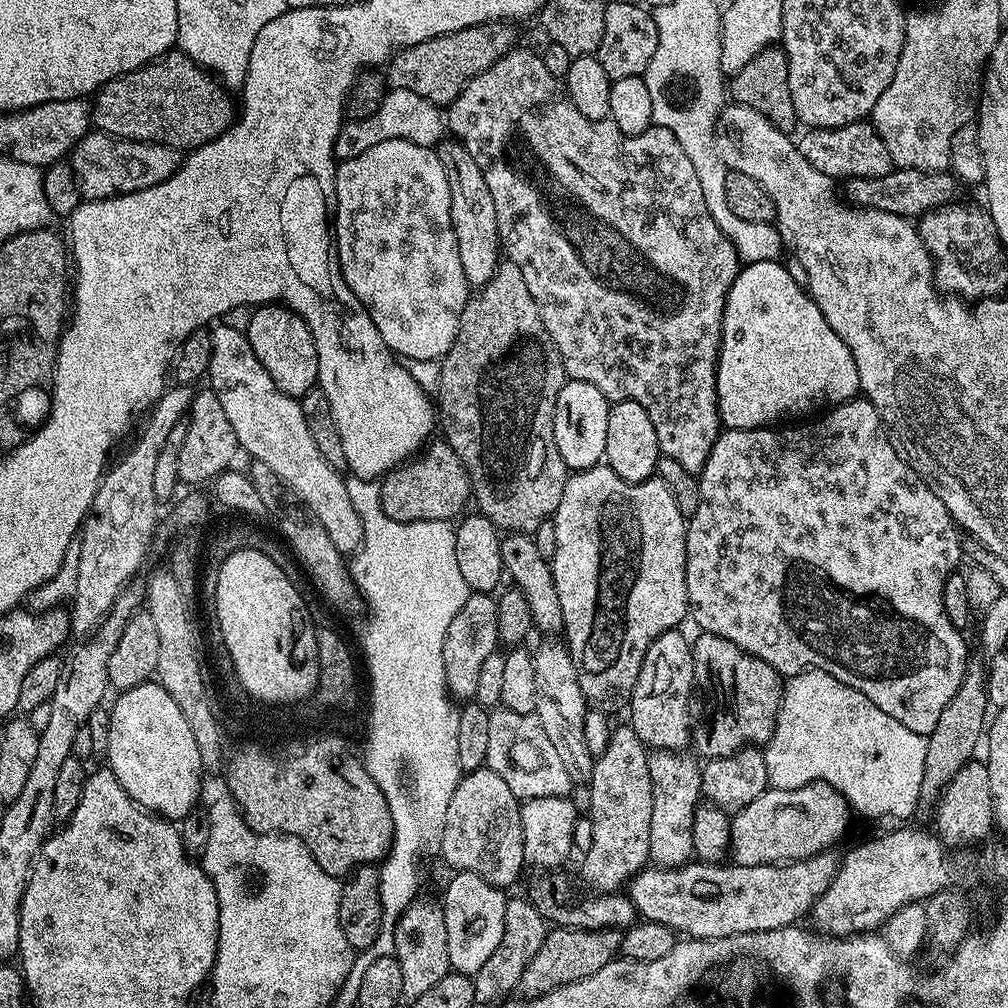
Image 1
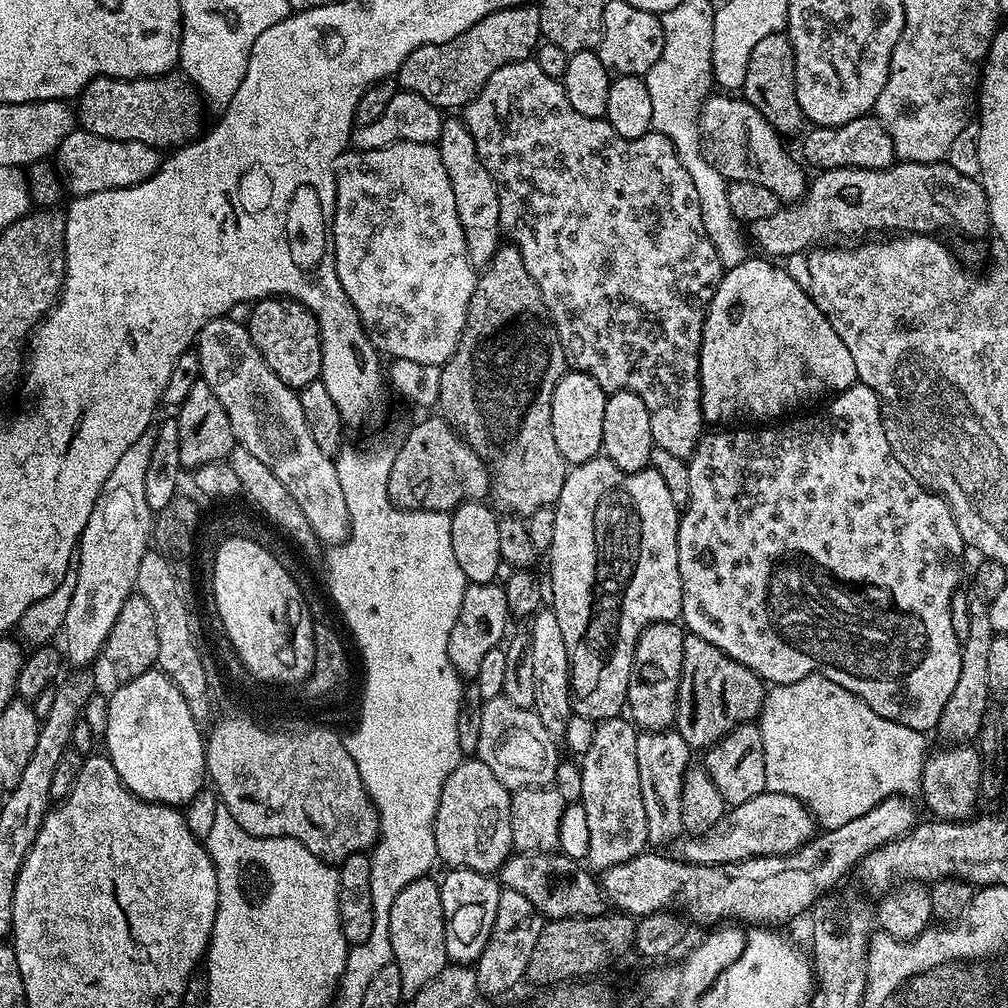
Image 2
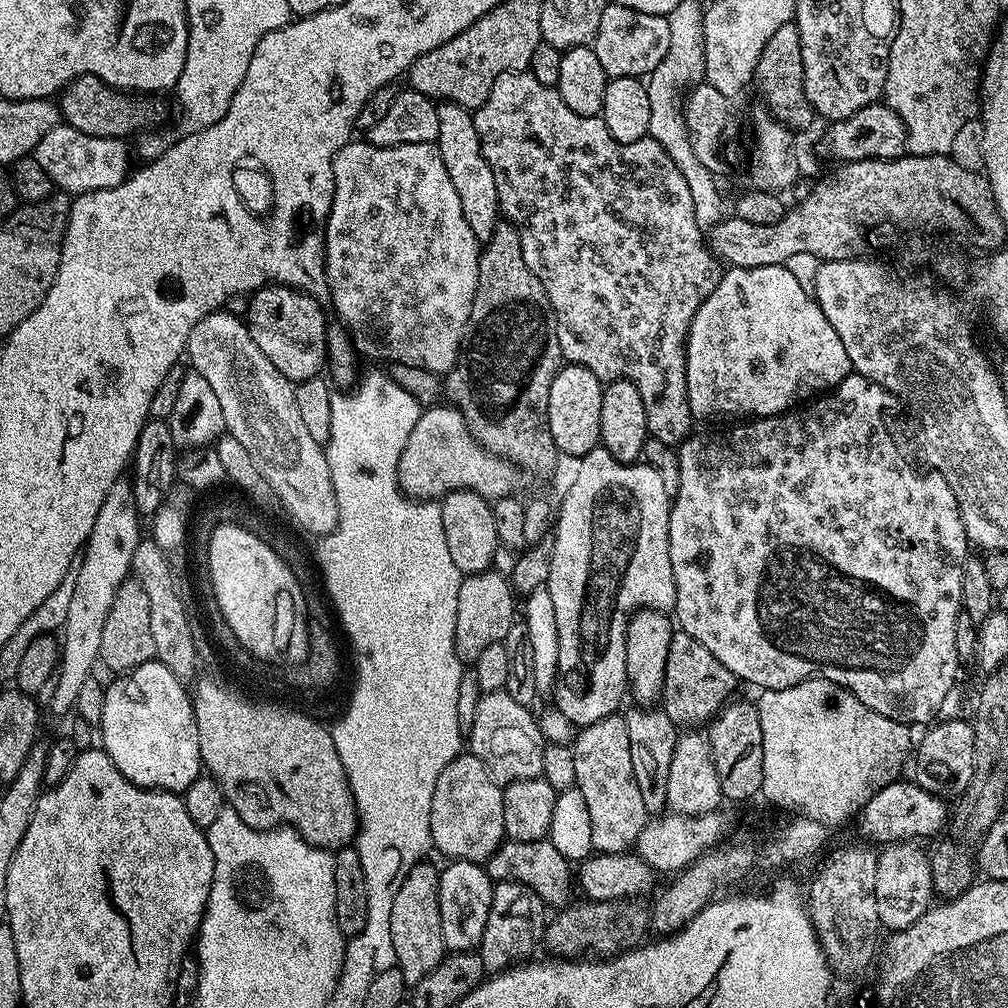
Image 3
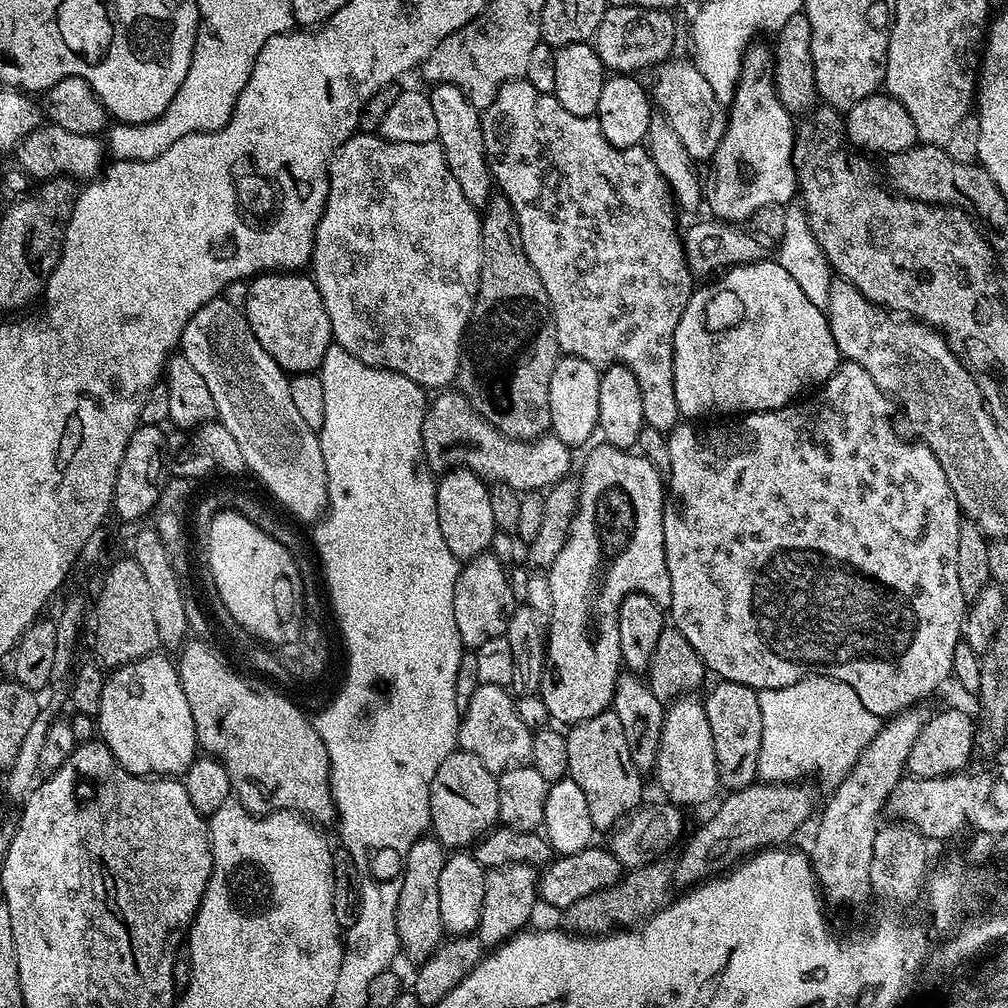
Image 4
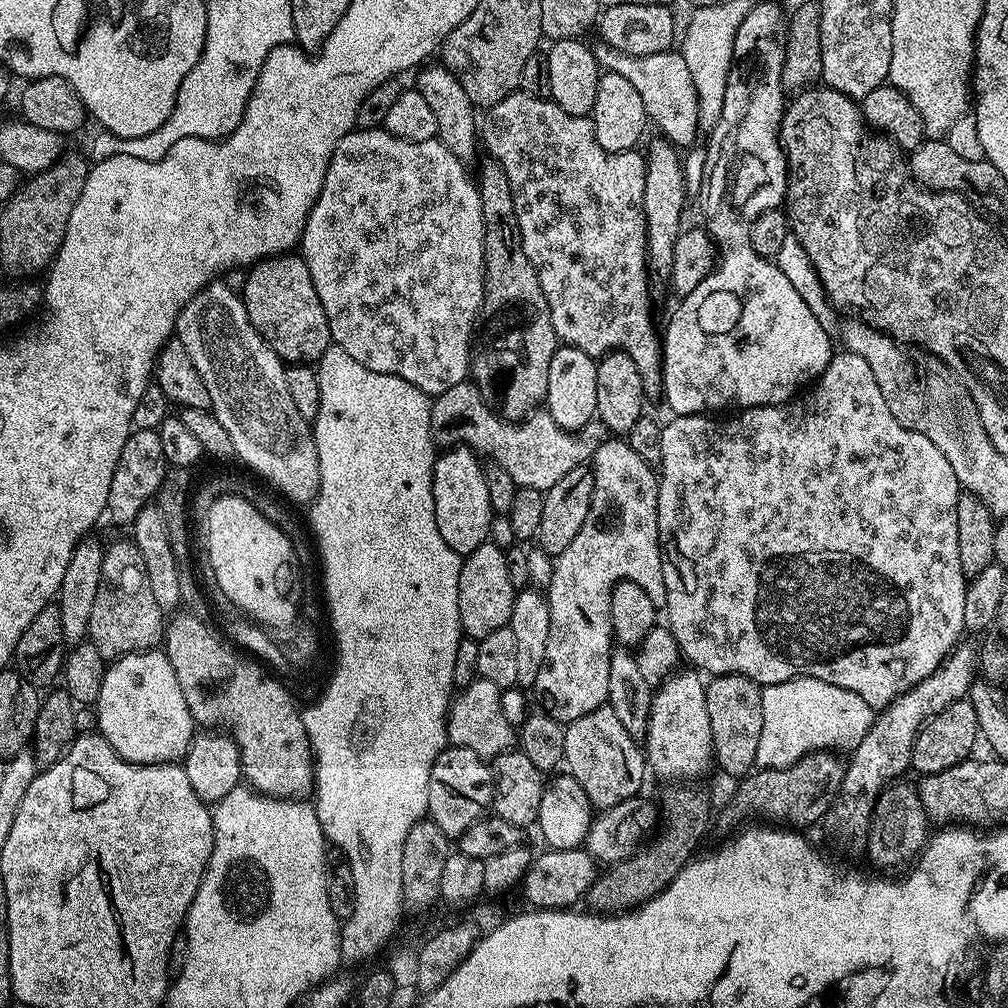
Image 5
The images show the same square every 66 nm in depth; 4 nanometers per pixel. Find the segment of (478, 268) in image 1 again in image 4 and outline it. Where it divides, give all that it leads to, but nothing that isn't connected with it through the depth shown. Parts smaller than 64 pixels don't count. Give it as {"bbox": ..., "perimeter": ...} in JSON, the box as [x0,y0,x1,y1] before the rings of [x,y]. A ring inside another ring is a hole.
{"bbox":[428,84,494,210],"perimeter":[[[433,84],[428,92],[430,106],[434,110],[434,119],[438,122],[436,140],[442,146],[446,166],[450,166],[450,174],[462,186],[462,194],[466,194],[466,202],[470,202],[478,210],[488,203],[494,192],[492,172],[488,169],[488,160],[484,156],[482,142],[481,109],[476,108],[464,94],[453,84]]]}

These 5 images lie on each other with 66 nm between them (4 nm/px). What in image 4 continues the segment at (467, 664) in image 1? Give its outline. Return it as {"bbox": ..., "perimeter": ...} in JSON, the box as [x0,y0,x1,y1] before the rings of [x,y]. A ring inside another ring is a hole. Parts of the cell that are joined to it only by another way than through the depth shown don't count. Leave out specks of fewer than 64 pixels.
{"bbox":[454,551,517,650],"perimeter":[[[491,551],[483,552],[461,567],[454,582],[454,626],[458,626],[465,649],[475,650],[490,638],[505,635],[517,604],[511,593],[511,582],[506,568]]]}

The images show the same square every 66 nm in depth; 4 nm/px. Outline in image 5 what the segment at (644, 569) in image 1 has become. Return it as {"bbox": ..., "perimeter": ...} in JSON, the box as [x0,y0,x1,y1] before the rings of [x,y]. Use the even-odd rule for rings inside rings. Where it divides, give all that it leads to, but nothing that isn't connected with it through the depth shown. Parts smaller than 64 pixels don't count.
{"bbox":[534,438,668,722],"perimeter":[[[605,438],[598,446],[598,450],[592,453],[590,457],[590,467],[594,476],[594,494],[590,498],[590,514],[586,514],[586,522],[582,522],[582,530],[578,530],[578,534],[574,534],[574,542],[570,542],[570,546],[566,546],[566,550],[562,550],[562,554],[555,557],[552,566],[552,580],[548,583],[546,589],[550,614],[549,637],[546,639],[545,660],[541,664],[541,669],[538,670],[537,680],[534,685],[535,691],[540,691],[540,696],[544,699],[544,704],[542,704],[543,711],[561,722],[582,718],[582,714],[590,714],[590,710],[598,710],[599,708],[605,707],[608,703],[610,654],[614,647],[612,626],[608,618],[608,603],[612,597],[613,586],[620,580],[638,582],[638,586],[642,586],[642,590],[646,590],[646,594],[650,594],[650,602],[654,602],[657,606],[664,606],[668,603],[668,599],[666,598],[666,582],[662,578],[660,535],[658,534],[658,476],[654,471],[653,465],[643,461],[642,458],[631,449],[627,439]]]}

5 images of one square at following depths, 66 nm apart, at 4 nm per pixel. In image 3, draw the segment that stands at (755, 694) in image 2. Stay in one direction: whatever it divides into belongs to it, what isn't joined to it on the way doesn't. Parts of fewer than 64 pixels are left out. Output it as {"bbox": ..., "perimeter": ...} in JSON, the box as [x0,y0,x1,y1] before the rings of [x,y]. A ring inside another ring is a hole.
{"bbox":[662,631,738,726],"perimeter":[[[673,631],[670,650],[666,654],[666,674],[662,693],[662,711],[677,726],[704,726],[719,714],[721,708],[737,695],[738,681],[702,642],[690,634]]]}

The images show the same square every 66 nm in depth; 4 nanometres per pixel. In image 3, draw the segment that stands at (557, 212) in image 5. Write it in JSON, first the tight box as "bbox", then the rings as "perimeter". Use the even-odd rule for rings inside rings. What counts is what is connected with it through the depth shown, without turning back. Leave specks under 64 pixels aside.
{"bbox":[474,71,722,446],"perimeter":[[[530,71],[507,72],[494,82],[490,90],[490,98],[474,112],[476,129],[482,146],[482,154],[494,170],[494,186],[498,186],[500,211],[503,219],[516,227],[522,238],[522,258],[526,258],[526,266],[534,270],[538,282],[546,290],[546,298],[550,298],[552,315],[556,318],[556,333],[560,343],[560,355],[569,364],[586,366],[590,374],[597,376],[602,382],[609,380],[629,380],[638,386],[638,394],[642,394],[642,402],[646,406],[646,422],[648,435],[660,442],[678,446],[687,440],[693,431],[694,417],[688,405],[686,394],[686,350],[688,331],[692,325],[698,306],[702,306],[705,298],[718,286],[722,275],[721,261],[713,256],[706,243],[705,233],[694,218],[694,200],[690,198],[690,188],[686,180],[666,150],[658,146],[658,142],[646,135],[638,142],[623,144],[618,142],[606,130],[600,116],[579,116],[562,102],[555,88],[542,86],[538,78]]]}

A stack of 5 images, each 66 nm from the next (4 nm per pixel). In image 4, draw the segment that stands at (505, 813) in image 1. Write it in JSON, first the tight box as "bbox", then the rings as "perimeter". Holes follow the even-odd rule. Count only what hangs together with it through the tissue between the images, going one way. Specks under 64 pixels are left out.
{"bbox":[430,750,500,850],"perimeter":[[[457,750],[452,752],[438,766],[434,774],[434,782],[430,782],[430,832],[448,850],[464,850],[475,845],[476,841],[486,832],[497,827],[500,815],[498,814],[498,786],[496,776],[474,758],[474,754]]]}

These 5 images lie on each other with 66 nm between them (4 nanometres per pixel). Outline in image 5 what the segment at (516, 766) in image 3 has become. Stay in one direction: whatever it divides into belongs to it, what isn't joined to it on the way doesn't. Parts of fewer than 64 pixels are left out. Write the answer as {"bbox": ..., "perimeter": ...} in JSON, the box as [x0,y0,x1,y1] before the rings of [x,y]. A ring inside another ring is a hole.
{"bbox":[447,678,517,762],"perimeter":[[[477,678],[451,697],[447,719],[449,745],[474,750],[474,754],[491,762],[498,754],[509,751],[517,743],[517,729],[506,720],[500,709],[501,691],[498,686],[494,686],[494,682]]]}

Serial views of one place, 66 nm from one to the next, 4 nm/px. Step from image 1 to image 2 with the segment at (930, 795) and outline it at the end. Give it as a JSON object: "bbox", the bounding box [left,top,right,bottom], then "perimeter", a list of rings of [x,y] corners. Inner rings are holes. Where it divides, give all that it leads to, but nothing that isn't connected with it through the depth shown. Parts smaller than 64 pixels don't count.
{"bbox":[935,595,997,746],"perimeter":[[[973,595],[970,599],[969,637],[964,639],[960,646],[962,670],[958,674],[954,694],[950,694],[950,699],[946,702],[946,710],[942,710],[942,718],[935,727],[935,731],[940,732],[941,738],[949,745],[955,746],[975,741],[979,737],[980,728],[986,722],[987,716],[984,715],[988,712],[988,699],[990,699],[988,655],[990,654],[990,642],[997,634],[990,626],[988,600],[983,595]]]}

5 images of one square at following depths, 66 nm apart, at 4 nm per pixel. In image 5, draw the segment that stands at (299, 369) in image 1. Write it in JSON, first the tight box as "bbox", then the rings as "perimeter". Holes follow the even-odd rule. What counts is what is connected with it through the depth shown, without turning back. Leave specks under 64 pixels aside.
{"bbox":[242,255,332,365],"perimeter":[[[303,255],[269,256],[251,265],[247,272],[242,299],[254,330],[258,330],[274,354],[278,354],[289,365],[315,365],[332,343],[332,335],[326,310],[322,310],[318,290],[314,290],[314,278],[310,278]]]}

